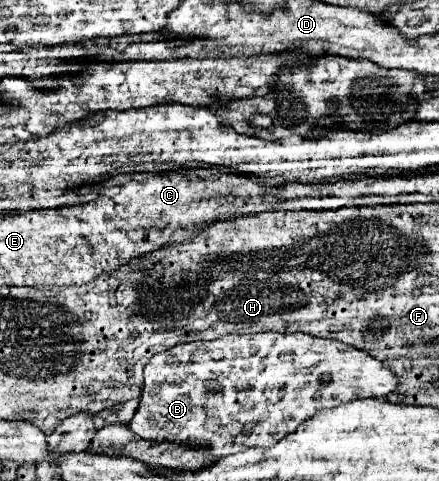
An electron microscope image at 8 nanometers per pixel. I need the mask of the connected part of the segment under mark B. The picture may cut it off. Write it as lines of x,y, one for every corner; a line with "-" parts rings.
263,332
251,336
225,334
211,342
179,344
167,352
155,354
151,360
163,360
163,374
161,362
155,362
155,370
145,374
141,404
129,422
129,428
143,440
177,442
189,448
209,448
213,450
213,458
217,462
245,448
275,446
283,436
291,434
301,422
319,410
357,398
385,398
399,388
399,378
387,368
387,364
375,360
365,350
301,332

